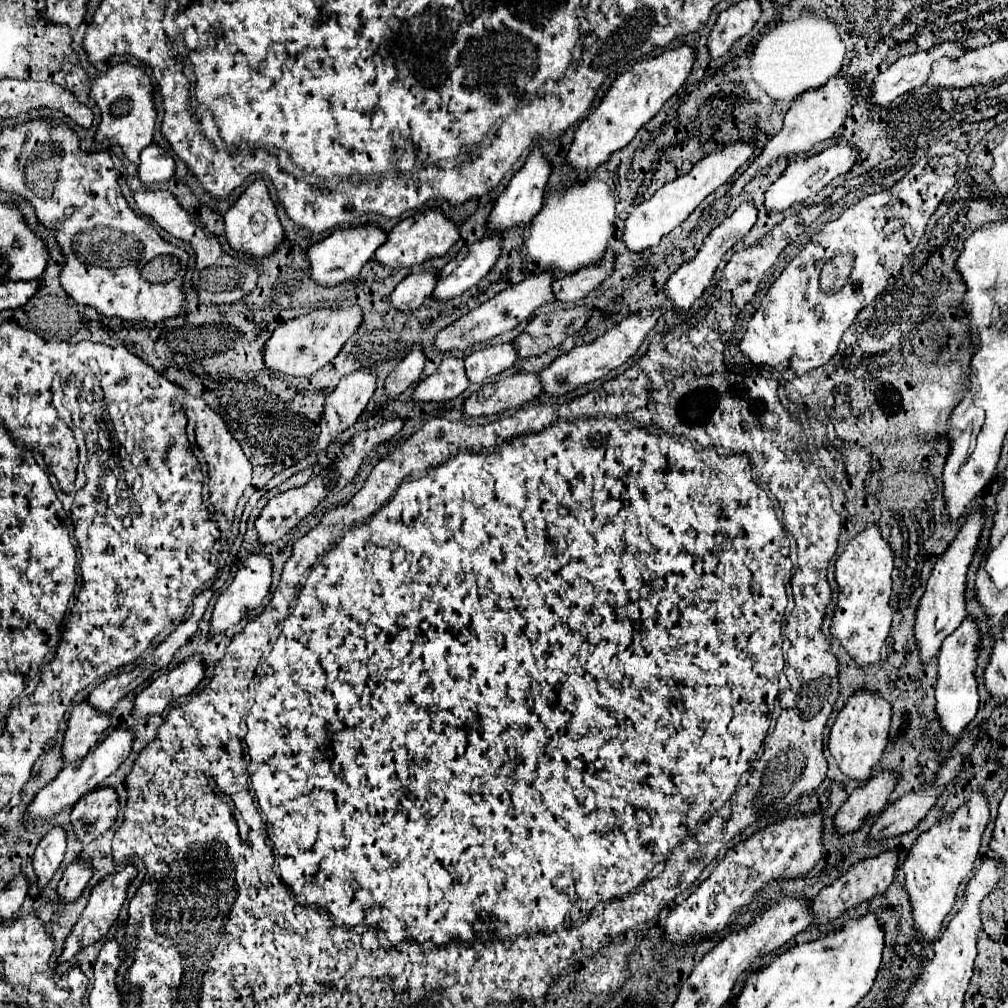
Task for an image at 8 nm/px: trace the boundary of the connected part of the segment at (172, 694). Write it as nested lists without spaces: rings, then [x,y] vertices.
[[[202,656],[186,658],[174,670],[158,676],[148,688],[136,694],[132,718],[148,718],[162,714],[164,708],[188,696],[202,678],[204,678]]]

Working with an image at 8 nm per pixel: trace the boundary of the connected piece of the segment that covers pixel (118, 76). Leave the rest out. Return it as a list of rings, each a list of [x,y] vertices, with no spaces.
[[[116,64],[112,66],[104,76],[92,82],[90,88],[90,100],[96,102],[96,106],[102,112],[102,120],[96,132],[96,140],[114,140],[126,154],[130,162],[138,162],[140,150],[152,144],[152,132],[156,124],[156,110],[152,102],[152,84],[150,78],[136,66],[130,64]]]

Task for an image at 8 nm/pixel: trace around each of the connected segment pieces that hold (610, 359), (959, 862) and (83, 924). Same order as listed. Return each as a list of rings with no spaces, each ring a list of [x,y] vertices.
[[[644,308],[644,310],[624,318],[620,324],[614,324],[612,330],[608,330],[596,342],[582,344],[578,348],[572,348],[566,354],[560,354],[548,368],[544,368],[540,372],[542,392],[550,394],[550,396],[562,396],[562,394],[568,394],[568,392],[572,392],[572,390],[576,390],[588,382],[600,380],[610,370],[622,366],[628,358],[632,358],[636,354],[636,350],[640,348],[646,334],[656,326],[656,320],[660,318],[660,314],[662,314],[660,308]]]
[[[976,792],[970,796],[966,806],[956,810],[940,824],[932,826],[928,832],[924,832],[906,856],[902,870],[906,874],[906,892],[912,904],[914,930],[920,940],[932,942],[938,936],[944,918],[952,912],[956,904],[958,886],[972,872],[974,862],[978,858],[982,832],[988,824],[988,818],[990,810],[986,798],[982,792]]]
[[[126,866],[126,868],[122,868],[122,870],[118,870],[118,872],[110,874],[110,876],[106,876],[102,882],[98,882],[98,884],[92,888],[88,906],[84,908],[82,916],[80,916],[78,922],[72,926],[72,932],[70,932],[70,936],[68,936],[66,942],[64,942],[64,950],[62,950],[62,956],[60,956],[62,962],[72,960],[80,950],[84,950],[84,948],[96,944],[96,942],[110,930],[110,926],[114,924],[114,920],[118,918],[118,912],[120,912],[120,908],[122,908],[122,904],[124,904],[124,898],[126,898],[126,888],[128,888],[128,884],[132,882],[134,876],[136,876],[136,868],[134,868],[134,866]]]

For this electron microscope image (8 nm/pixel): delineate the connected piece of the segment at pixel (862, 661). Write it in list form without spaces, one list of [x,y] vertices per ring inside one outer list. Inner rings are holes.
[[[876,526],[862,530],[836,560],[838,602],[830,624],[830,636],[850,654],[860,670],[870,668],[880,660],[880,650],[890,632],[892,608],[888,604],[892,592],[892,550],[880,536]]]

